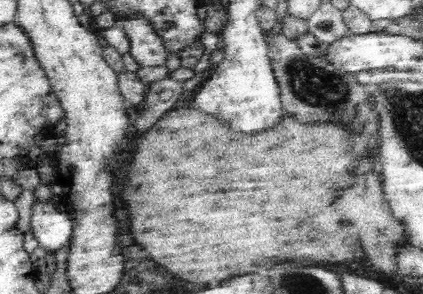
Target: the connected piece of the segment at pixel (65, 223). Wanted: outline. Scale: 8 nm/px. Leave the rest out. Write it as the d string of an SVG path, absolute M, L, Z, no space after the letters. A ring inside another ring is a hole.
M50 199L35 202L31 208L31 231L45 251L63 248L72 238L70 214L61 212Z

